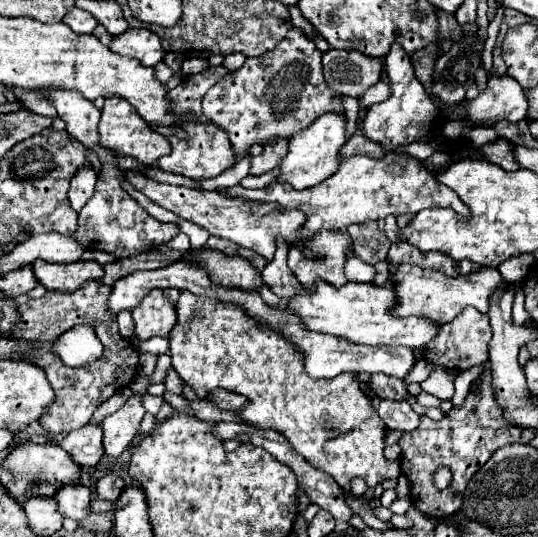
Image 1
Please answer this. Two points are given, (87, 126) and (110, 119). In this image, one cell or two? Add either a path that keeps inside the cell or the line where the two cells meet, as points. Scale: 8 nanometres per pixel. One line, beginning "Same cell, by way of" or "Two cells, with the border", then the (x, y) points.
Two cells, with the border (101, 111), (102, 114), (98, 125), (100, 143), (105, 148), (110, 148), (112, 151), (125, 156), (131, 156), (132, 159), (138, 160), (147, 166)

